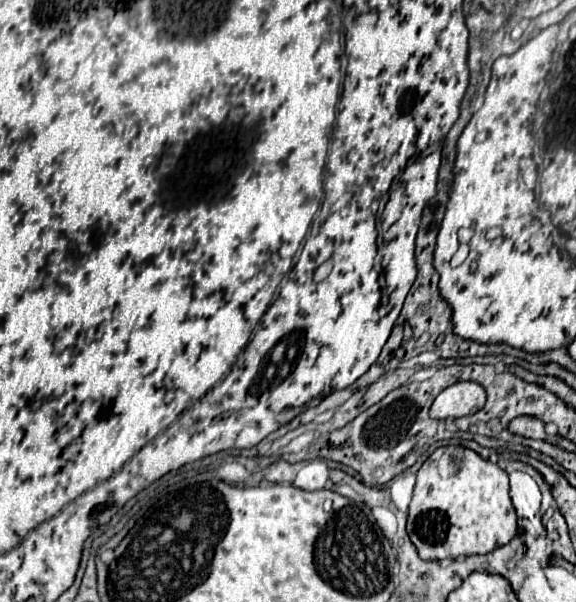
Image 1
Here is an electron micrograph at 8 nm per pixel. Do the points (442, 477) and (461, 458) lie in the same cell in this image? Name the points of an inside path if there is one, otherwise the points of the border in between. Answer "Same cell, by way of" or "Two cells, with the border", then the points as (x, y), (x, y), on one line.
Same cell, by way of (451, 469)

